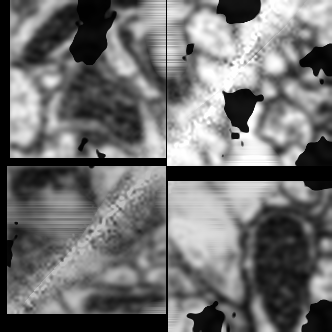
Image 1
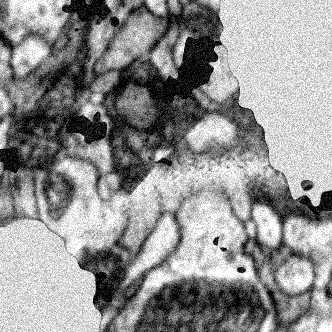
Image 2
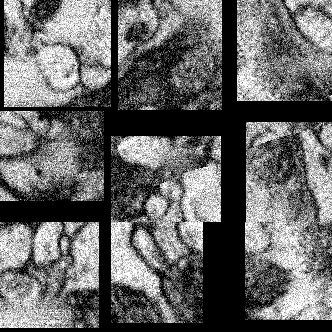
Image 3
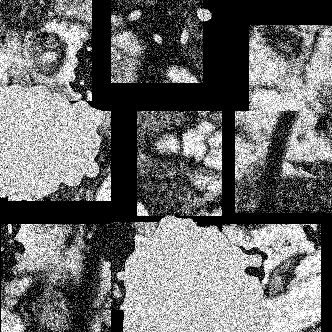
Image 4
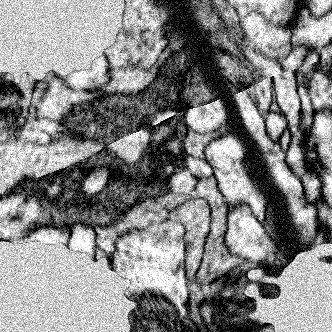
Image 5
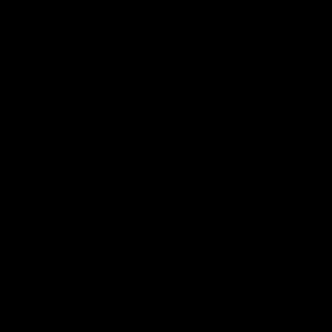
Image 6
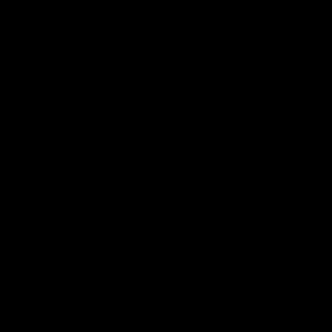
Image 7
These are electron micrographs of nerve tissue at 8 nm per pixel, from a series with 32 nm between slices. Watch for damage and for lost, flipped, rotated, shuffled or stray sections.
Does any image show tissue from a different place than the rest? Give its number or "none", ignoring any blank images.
1

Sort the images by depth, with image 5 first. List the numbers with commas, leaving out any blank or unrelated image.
5, 3, 2, 4

